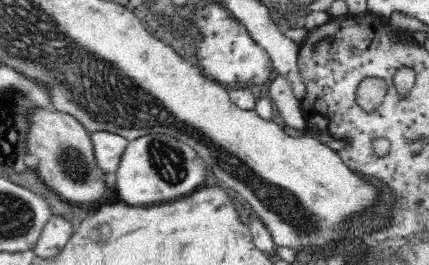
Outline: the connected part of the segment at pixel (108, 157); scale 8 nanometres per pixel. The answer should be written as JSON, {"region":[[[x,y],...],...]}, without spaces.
{"region":[[[109,130],[90,132],[90,136],[93,140],[94,155],[99,167],[105,170],[105,173],[115,172],[130,141]]]}

